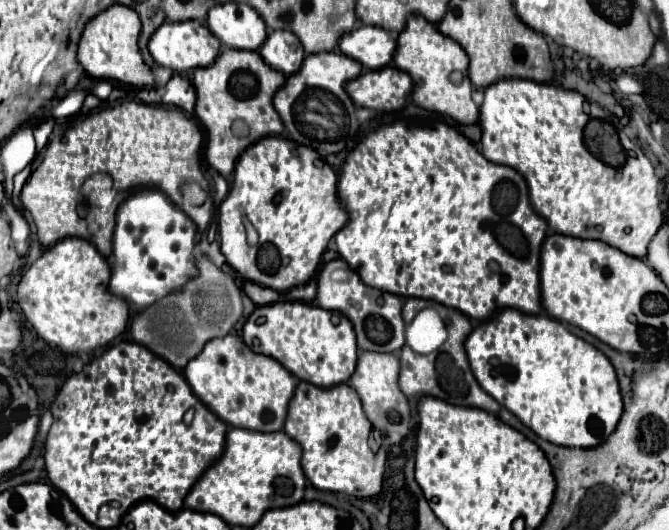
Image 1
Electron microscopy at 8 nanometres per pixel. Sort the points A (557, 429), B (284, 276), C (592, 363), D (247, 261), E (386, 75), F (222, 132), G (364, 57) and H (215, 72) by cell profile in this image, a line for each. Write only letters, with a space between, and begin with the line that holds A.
A C
B D
E
F H
G

